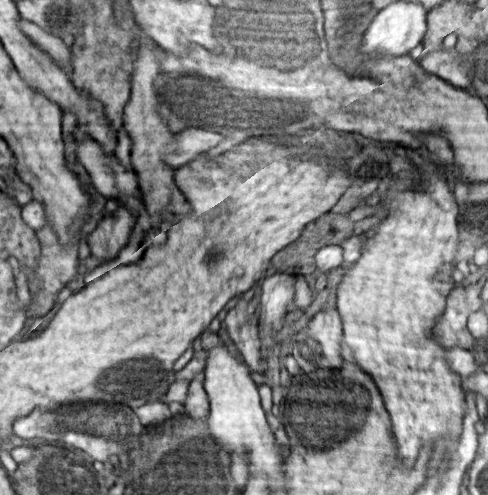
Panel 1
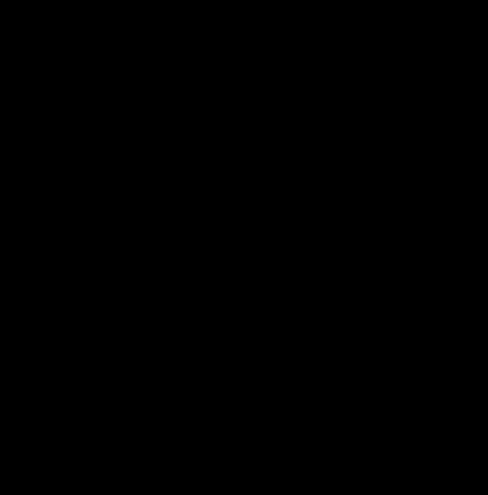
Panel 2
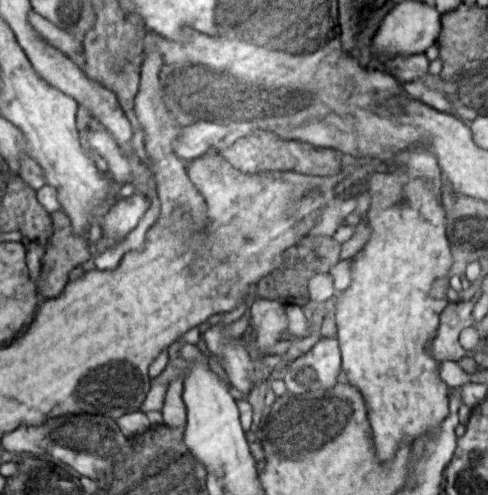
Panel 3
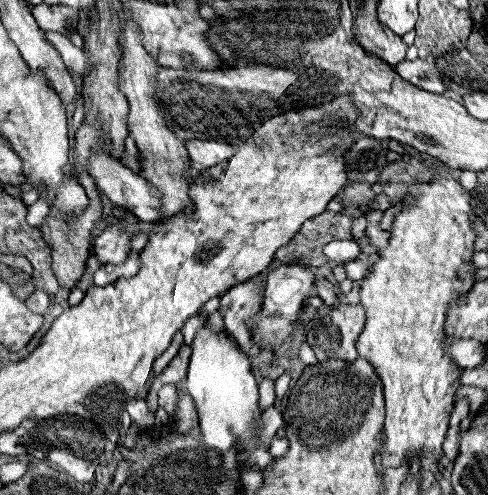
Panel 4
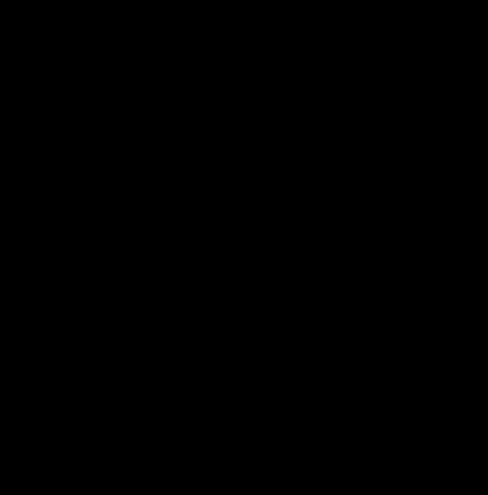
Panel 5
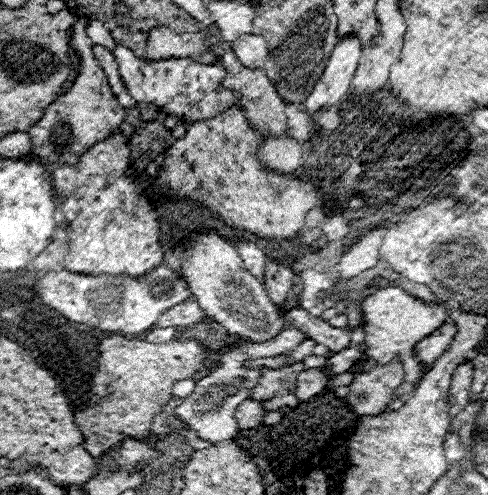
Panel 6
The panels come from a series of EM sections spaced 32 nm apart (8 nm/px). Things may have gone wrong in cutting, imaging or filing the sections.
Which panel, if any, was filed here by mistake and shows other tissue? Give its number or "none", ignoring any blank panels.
6

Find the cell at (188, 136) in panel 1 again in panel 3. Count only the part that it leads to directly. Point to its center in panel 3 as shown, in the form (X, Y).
(195, 139)

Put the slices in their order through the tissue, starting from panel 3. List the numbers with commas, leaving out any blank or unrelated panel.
3, 1, 4

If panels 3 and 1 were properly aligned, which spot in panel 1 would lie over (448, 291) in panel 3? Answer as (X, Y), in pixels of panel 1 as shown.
(455, 274)

